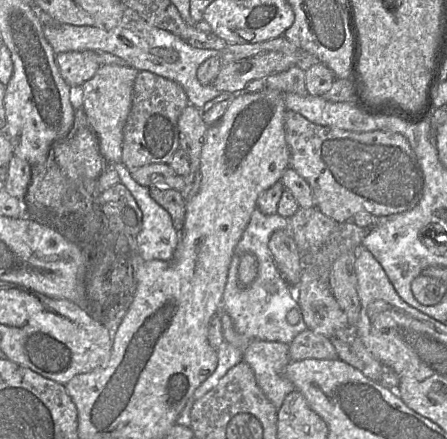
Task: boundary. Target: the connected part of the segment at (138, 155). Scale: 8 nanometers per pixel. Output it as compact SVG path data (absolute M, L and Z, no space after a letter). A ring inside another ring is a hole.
M139 71L132 88L131 109L123 129L121 162L129 170L170 161L179 149L178 119L189 105L184 89L177 82L149 71Z

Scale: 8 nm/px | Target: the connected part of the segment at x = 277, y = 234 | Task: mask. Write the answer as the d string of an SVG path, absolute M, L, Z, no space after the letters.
M275 231L268 243L276 267L290 286L299 283L302 273L301 252L293 237L285 231Z

